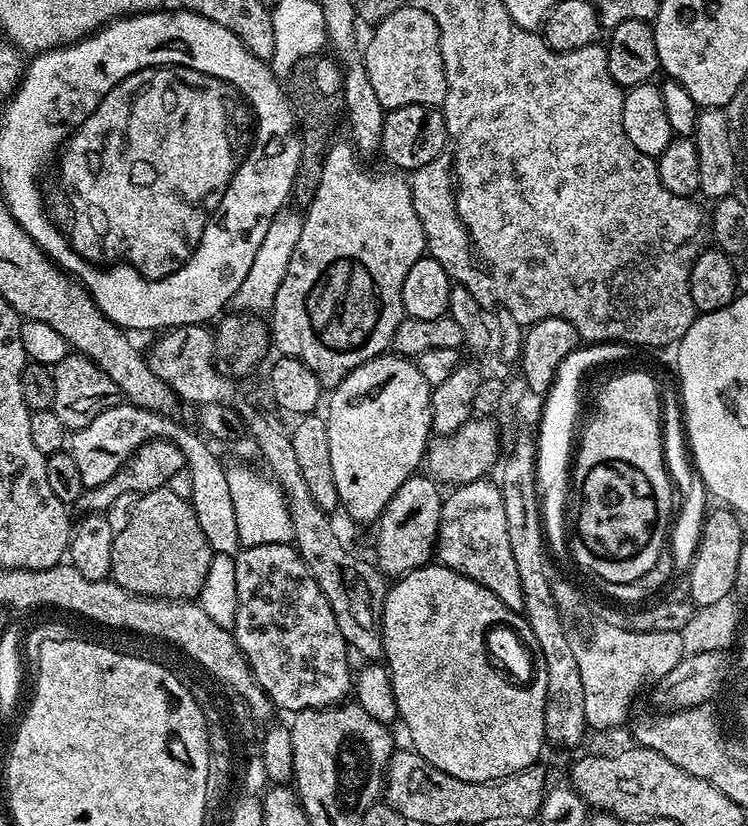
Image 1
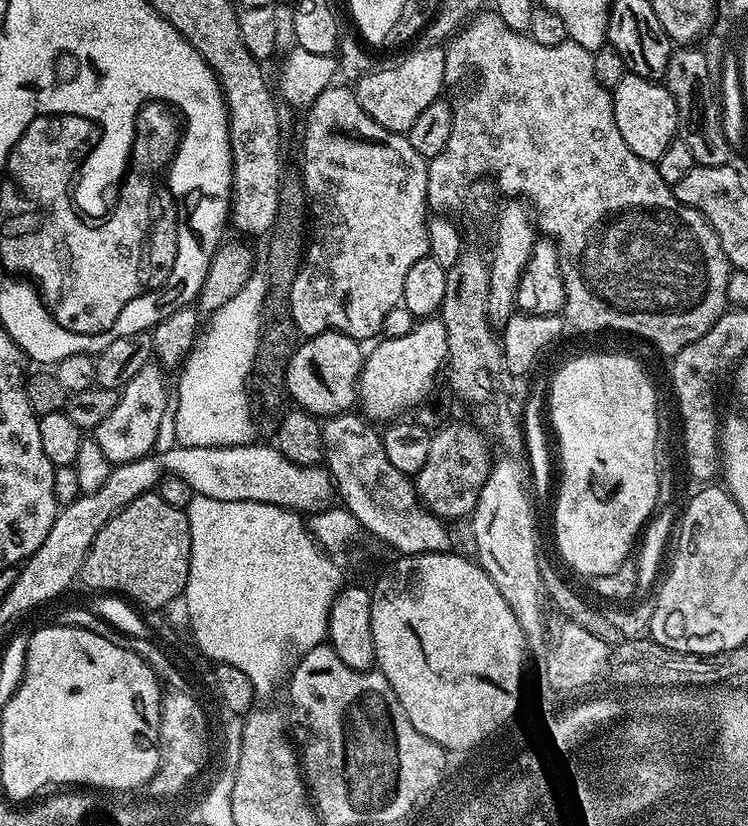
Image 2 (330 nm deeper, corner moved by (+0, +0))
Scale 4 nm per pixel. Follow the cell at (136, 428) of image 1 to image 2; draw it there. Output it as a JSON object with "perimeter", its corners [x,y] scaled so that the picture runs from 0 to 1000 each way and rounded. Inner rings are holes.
{"perimeter":[[[199,438],[190,443],[190,448],[166,465],[158,492],[147,496],[142,511],[126,519],[126,531],[151,564],[190,554],[207,544],[207,527],[227,481],[227,470],[219,466],[219,454],[221,449],[213,439]]]}

